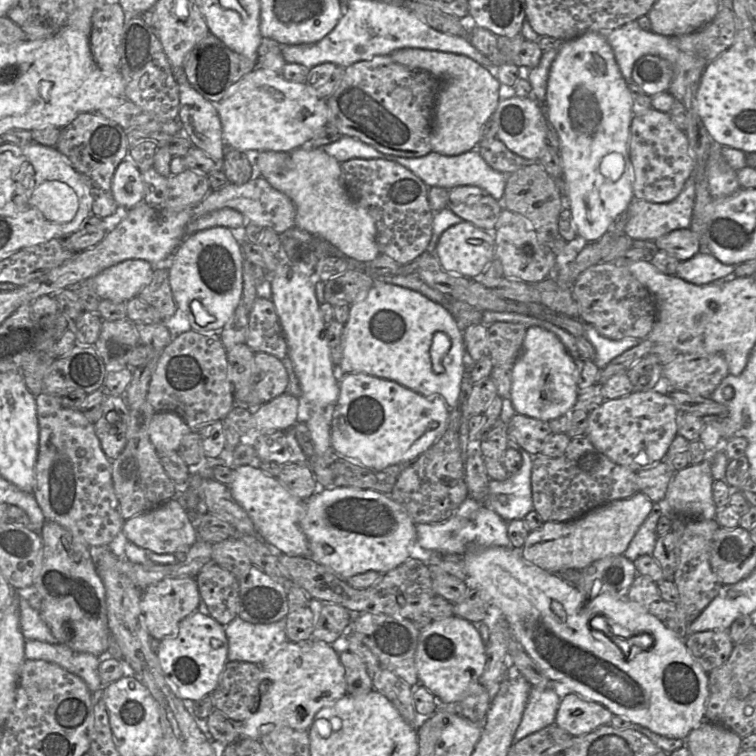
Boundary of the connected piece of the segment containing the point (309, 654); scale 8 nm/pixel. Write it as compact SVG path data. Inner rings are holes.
M306 639L288 642L276 656L260 665L259 706L246 720L234 722L239 738L260 741L262 735L276 726L308 731L315 714L324 706L347 694L345 670L338 649L322 640Z

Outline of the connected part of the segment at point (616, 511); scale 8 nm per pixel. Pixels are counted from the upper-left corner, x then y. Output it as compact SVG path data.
M637 492L630 498L615 500L596 507L572 521L544 522L541 527L529 532L520 554L525 561L555 574L565 569L582 570L597 560L623 555L634 535L649 516L653 504L644 493Z

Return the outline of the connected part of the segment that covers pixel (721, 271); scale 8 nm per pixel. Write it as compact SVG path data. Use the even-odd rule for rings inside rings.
M700 251L692 258L679 263L676 276L695 285L706 285L731 278L737 265L723 264L709 251Z

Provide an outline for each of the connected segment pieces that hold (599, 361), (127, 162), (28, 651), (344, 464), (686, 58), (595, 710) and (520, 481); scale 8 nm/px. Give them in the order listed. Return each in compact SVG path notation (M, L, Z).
M584 323L585 337L591 342L595 349L595 364L599 369L607 366L613 359L623 352L636 346L641 339L624 338L621 340L609 339L601 335L595 327Z
M128 157L117 166L113 174L111 189L119 207L129 210L143 201L142 173Z
M30 639L25 642L24 652L26 659L52 662L79 676L92 693L105 686L98 672L101 661L98 656L75 651L61 643Z
M304 422L295 423L293 429L295 438L302 451L304 452L307 464L311 468L316 482L320 488L353 487L361 489L371 489L385 495L391 495L393 487L397 481L399 473L409 464L398 464L375 471L362 464L351 463L346 457L337 454L333 449L329 449L323 454L317 454L313 445L311 434Z
M636 21L627 23L617 29L604 33L605 38L611 46L616 62L620 68L622 76L628 86L632 83L632 70L635 62L644 55L656 55L668 60L674 71L672 83L668 92L672 94L676 100L683 101L685 94L685 77L686 73L694 67L706 67L709 63L703 58L697 58L695 55L680 50L675 45L673 37L663 36L652 32L651 30L643 30Z
M569 693L561 698L554 724L574 737L609 725L613 716L614 714L603 705Z
M508 435L508 447L522 456L519 471L504 481L490 479L485 505L499 514L505 521L524 519L534 509L531 489L531 471L534 456L525 451Z

